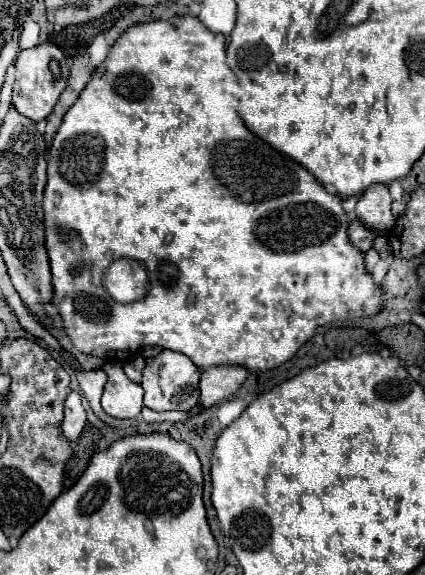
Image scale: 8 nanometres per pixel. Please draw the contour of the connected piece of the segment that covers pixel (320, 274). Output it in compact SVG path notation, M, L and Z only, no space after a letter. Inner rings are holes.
M181 17L181 19L169 19L169 21L151 21L151 23L139 23L139 25L133 25L129 27L117 41L115 45L111 47L107 59L101 63L101 67L97 67L93 79L87 83L87 87L81 91L79 99L75 101L75 105L65 113L63 117L63 123L61 127L57 129L57 135L53 137L53 143L47 151L47 185L45 185L45 193L43 193L43 213L45 213L45 247L47 247L47 253L49 253L49 265L51 265L51 283L53 283L53 299L51 303L57 303L59 305L59 315L65 323L65 333L69 335L69 339L73 341L73 345L81 351L81 353L87 353L87 355L95 355L95 357L101 357L101 359L109 359L109 357L115 357L115 359L125 359L125 357L131 357L133 353L137 353L141 347L147 347L147 345L159 345L163 349L171 349L171 351L179 351L183 355L187 355L199 369L207 369L211 365L221 365L221 363L233 363L233 365L245 365L251 373L261 373L261 371L267 371L267 369L273 369L273 367L279 367L281 363L289 361L297 351L299 347L309 341L315 333L315 329L319 325L327 325L335 319L355 319L355 317L369 317L369 315L375 315L381 307L383 307L383 293L379 289L379 285L373 283L371 275L365 271L363 267L363 253L359 249L355 249L349 239L347 239L347 217L345 217L345 211L341 207L341 197L337 195L331 195L327 193L315 179L311 173L307 173L301 165L297 165L293 159L289 161L289 157L281 155L279 151L271 149L265 141L261 141L261 147L259 147L259 141L257 137L245 129L241 117L237 115L237 97L233 93L233 89L237 87L237 81L235 81L235 75L231 73L231 69L227 67L225 63L225 37L219 35L219 33L211 33L207 27L203 27L203 23L197 19L197 17ZM119 257L133 257L133 259L141 259L145 265L147 265L147 271L149 271L149 291L147 295L141 299L141 301L135 301L135 303L129 303L129 305L121 305L117 301L113 301L101 279L103 279L103 273L105 269L111 265L113 259L119 259Z

